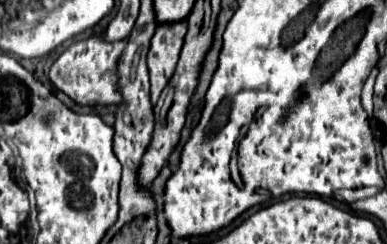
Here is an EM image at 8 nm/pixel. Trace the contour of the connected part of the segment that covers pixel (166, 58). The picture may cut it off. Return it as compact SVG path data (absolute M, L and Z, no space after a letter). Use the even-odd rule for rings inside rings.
M178 21L176 25L168 25L168 29L156 29L150 51L148 51L148 73L150 73L150 99L152 105L156 105L164 85L174 73L180 45L184 43L184 29L186 21Z

